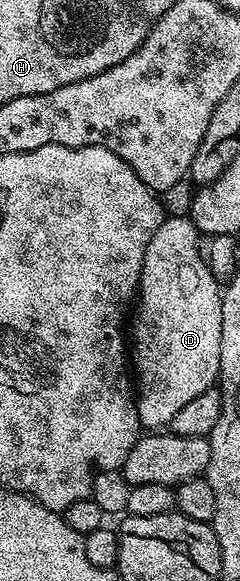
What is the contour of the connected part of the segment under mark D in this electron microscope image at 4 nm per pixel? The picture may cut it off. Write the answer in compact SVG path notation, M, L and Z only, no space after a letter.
M169 215L159 231L151 235L151 243L147 243L147 251L143 255L141 283L132 314L131 365L135 370L137 414L142 426L149 431L164 430L190 399L203 395L203 391L214 388L217 383L219 339L223 339L222 286L209 269L202 242L200 245L197 240L199 234L188 216Z

